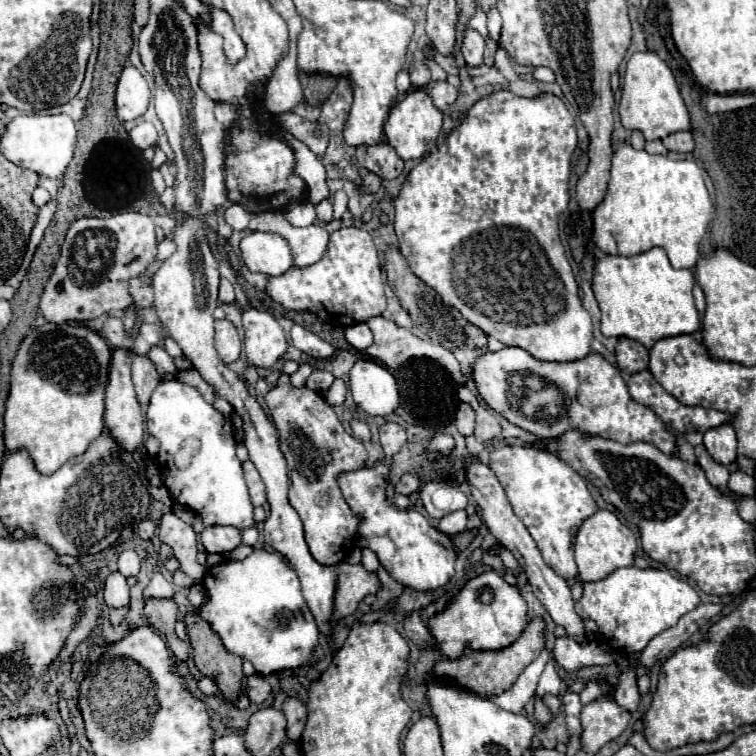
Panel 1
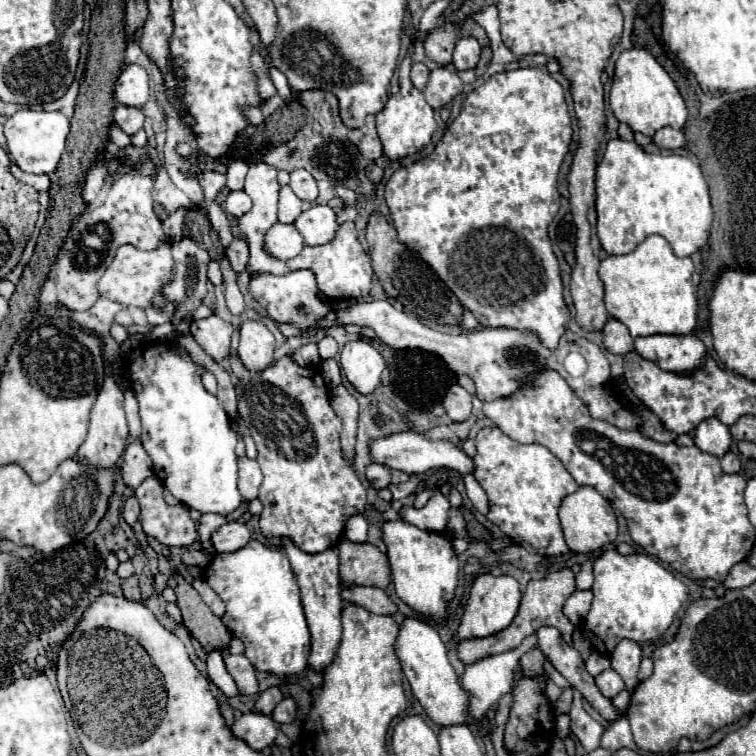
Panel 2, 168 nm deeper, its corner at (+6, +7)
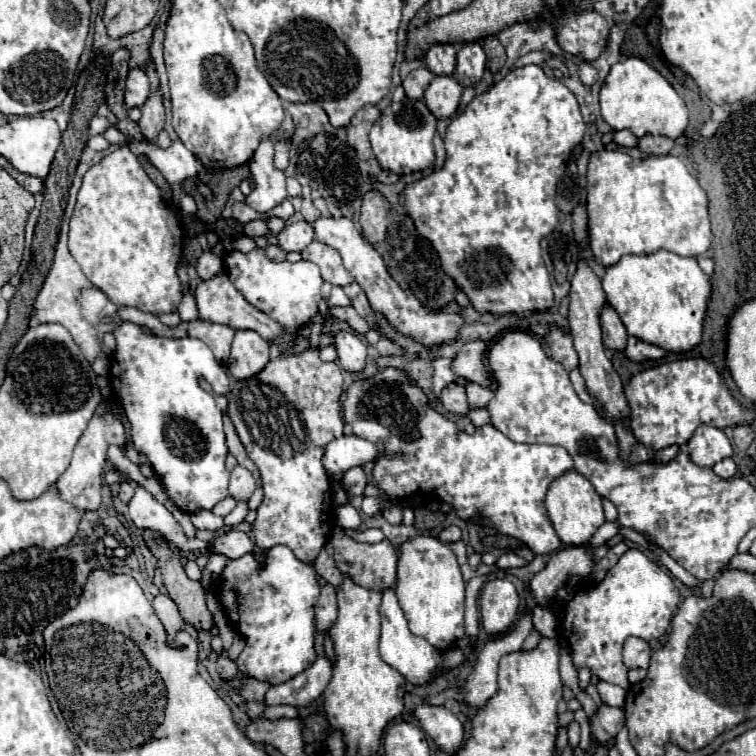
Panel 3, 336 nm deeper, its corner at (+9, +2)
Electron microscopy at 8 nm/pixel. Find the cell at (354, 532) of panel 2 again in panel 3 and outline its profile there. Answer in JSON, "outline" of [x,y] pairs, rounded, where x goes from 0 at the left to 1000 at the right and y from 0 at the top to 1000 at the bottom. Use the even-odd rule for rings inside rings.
{"outline":[[[442,668],[442,684],[444,684],[444,692],[455,700],[474,700],[476,697],[476,681],[474,676],[466,671],[466,668]]]}

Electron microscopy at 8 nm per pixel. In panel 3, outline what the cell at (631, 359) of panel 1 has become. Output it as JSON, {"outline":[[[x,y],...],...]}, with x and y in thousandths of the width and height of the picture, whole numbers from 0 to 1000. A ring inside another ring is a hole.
{"outline":[[[799,403],[794,411],[794,427],[796,427],[796,451],[804,462],[823,464],[828,459],[828,433],[820,422],[820,417],[812,411],[812,406]]]}

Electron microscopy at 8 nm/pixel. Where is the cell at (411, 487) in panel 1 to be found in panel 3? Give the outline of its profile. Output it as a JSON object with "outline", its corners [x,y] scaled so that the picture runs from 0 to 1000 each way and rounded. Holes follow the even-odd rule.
{"outline":[[[468,618],[468,620],[458,623],[455,631],[452,631],[452,644],[463,655],[479,655],[481,644],[484,644],[484,628],[481,628],[481,623],[476,618]]]}

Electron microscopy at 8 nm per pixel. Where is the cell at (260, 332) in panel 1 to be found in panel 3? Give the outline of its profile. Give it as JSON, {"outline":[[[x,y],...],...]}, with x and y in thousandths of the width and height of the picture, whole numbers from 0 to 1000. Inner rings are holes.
{"outline":[[[312,438],[299,488],[310,501],[328,501],[349,488],[357,478],[354,451],[339,438]]]}

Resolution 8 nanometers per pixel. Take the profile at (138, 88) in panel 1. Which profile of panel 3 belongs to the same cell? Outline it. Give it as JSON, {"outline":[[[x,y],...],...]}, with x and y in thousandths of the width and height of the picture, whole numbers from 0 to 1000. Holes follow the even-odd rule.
{"outline":[[[188,89],[172,91],[169,104],[167,104],[167,123],[164,123],[169,144],[188,142],[193,128],[196,128],[196,123],[198,123],[198,107],[196,107],[193,94]]]}

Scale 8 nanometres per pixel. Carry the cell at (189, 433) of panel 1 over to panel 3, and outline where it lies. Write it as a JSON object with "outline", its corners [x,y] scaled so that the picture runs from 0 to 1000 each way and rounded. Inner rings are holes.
{"outline":[[[161,425],[148,435],[153,446],[153,467],[148,472],[148,512],[156,530],[172,557],[175,586],[183,599],[190,599],[206,628],[212,631],[222,657],[235,668],[238,676],[257,679],[262,673],[280,673],[291,660],[302,655],[304,626],[296,618],[302,602],[296,570],[294,570],[294,546],[286,538],[286,525],[302,520],[302,496],[294,480],[288,480],[272,454],[254,446],[209,446],[193,440],[185,430]],[[262,499],[270,499],[278,507],[278,517],[270,517],[262,509]]]}

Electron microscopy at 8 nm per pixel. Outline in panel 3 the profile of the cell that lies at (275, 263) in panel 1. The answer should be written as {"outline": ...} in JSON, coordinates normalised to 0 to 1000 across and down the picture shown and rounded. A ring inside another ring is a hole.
{"outline":[[[389,292],[368,308],[368,324],[376,332],[399,332],[415,319],[415,300],[407,292]]]}

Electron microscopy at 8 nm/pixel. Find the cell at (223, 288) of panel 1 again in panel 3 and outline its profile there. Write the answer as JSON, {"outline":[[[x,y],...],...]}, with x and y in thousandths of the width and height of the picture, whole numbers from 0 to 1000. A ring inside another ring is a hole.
{"outline":[[[270,332],[267,340],[262,343],[259,358],[262,358],[265,369],[278,369],[278,366],[283,366],[286,361],[294,358],[294,343],[291,343],[286,335],[280,335],[280,332]]]}

